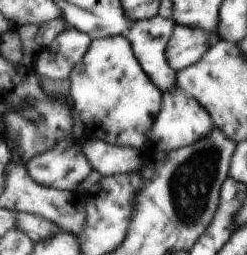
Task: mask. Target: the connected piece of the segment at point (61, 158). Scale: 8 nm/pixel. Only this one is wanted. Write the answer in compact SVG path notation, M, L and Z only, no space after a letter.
M70 137L61 140L51 151L30 159L26 168L37 183L69 191L75 191L94 170L77 141L71 141Z

